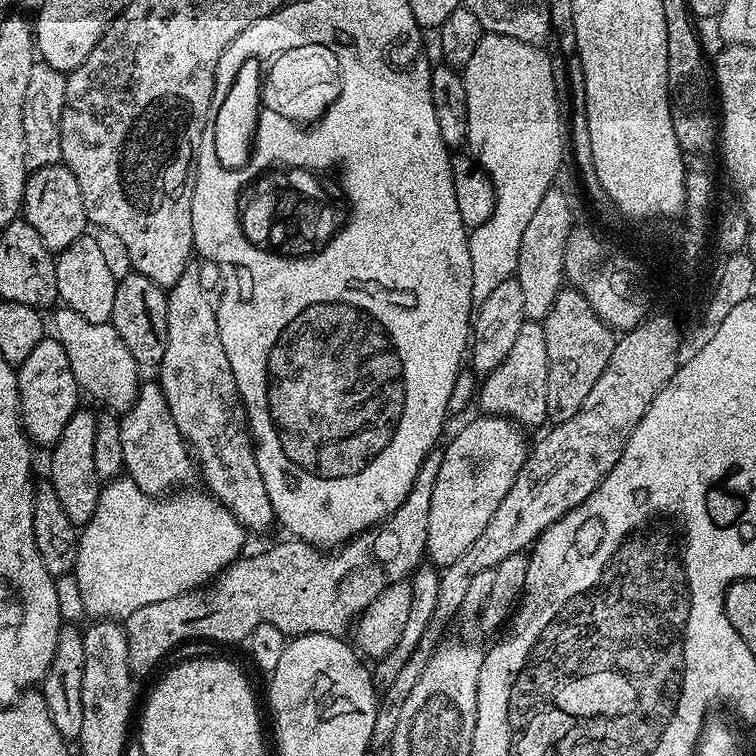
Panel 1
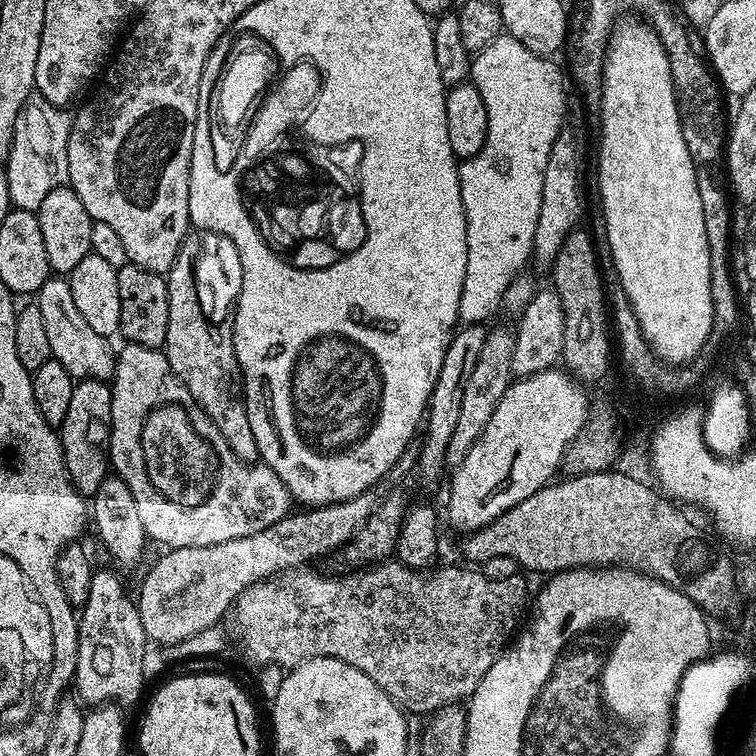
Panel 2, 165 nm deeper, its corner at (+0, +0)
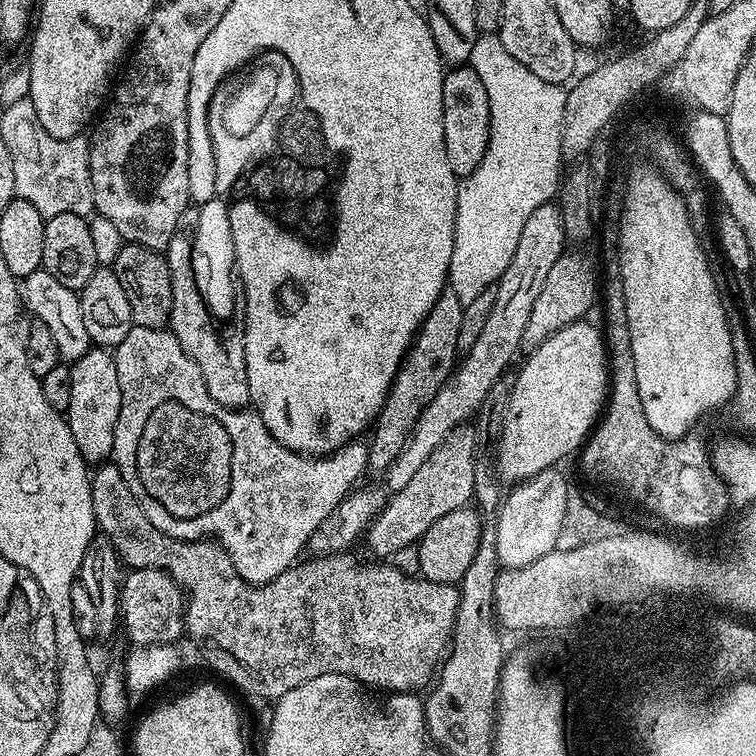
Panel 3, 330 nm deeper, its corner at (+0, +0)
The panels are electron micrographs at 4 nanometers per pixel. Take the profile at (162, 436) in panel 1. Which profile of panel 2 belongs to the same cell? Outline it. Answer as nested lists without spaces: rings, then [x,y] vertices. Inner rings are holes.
[[[125,343],[124,349],[119,349],[116,357],[116,371],[110,381],[112,390],[112,437],[110,438],[110,464],[115,475],[121,476],[130,486],[130,494],[134,494],[134,503],[138,506],[138,518],[142,518],[144,535],[149,541],[157,540],[160,544],[165,544],[165,549],[178,547],[202,547],[212,546],[214,543],[228,542],[230,539],[245,538],[247,535],[256,534],[260,530],[273,526],[284,516],[293,511],[294,501],[288,488],[276,474],[270,470],[263,462],[245,462],[230,450],[226,438],[214,426],[214,422],[204,415],[203,410],[194,402],[190,390],[170,370],[170,362],[164,357],[163,351],[158,348],[147,348],[137,344]]]

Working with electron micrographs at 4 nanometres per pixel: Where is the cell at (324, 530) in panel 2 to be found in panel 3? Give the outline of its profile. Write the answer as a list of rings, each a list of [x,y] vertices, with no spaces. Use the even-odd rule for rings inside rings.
[[[131,569],[121,581],[120,622],[135,645],[170,644],[183,637],[181,626],[186,602],[182,587],[163,569]]]

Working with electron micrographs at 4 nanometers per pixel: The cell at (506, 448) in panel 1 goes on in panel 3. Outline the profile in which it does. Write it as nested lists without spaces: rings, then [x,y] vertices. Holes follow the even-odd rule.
[[[589,322],[571,324],[558,334],[546,338],[537,348],[527,353],[528,361],[520,368],[516,380],[511,381],[512,393],[504,411],[504,425],[498,429],[500,445],[494,451],[496,474],[501,481],[528,480],[542,470],[559,465],[563,456],[579,449],[586,437],[596,428],[609,395],[609,357],[601,329]]]

